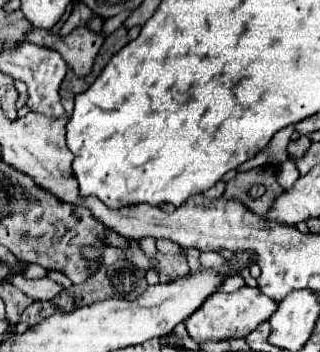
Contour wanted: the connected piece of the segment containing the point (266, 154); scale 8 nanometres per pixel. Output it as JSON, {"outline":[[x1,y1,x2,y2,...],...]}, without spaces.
{"outline":[[293,125,278,131,263,151,258,153,254,158,241,164,236,171,246,172,252,168,263,166,267,163,281,164,286,161,289,158,287,146,294,131,295,126]]}

